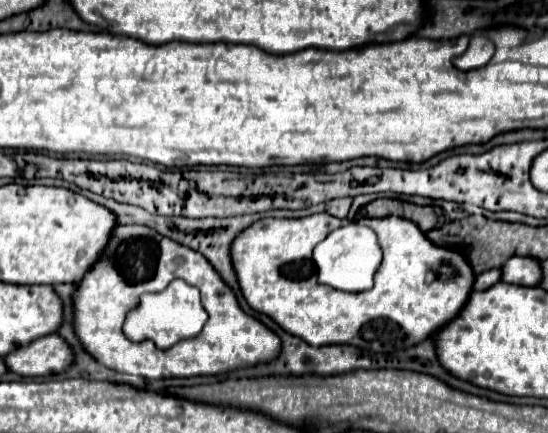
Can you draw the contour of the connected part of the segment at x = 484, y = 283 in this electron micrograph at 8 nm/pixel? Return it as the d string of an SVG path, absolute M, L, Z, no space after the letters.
M487 270L475 280L475 290L487 290L497 282L501 282L501 270Z

